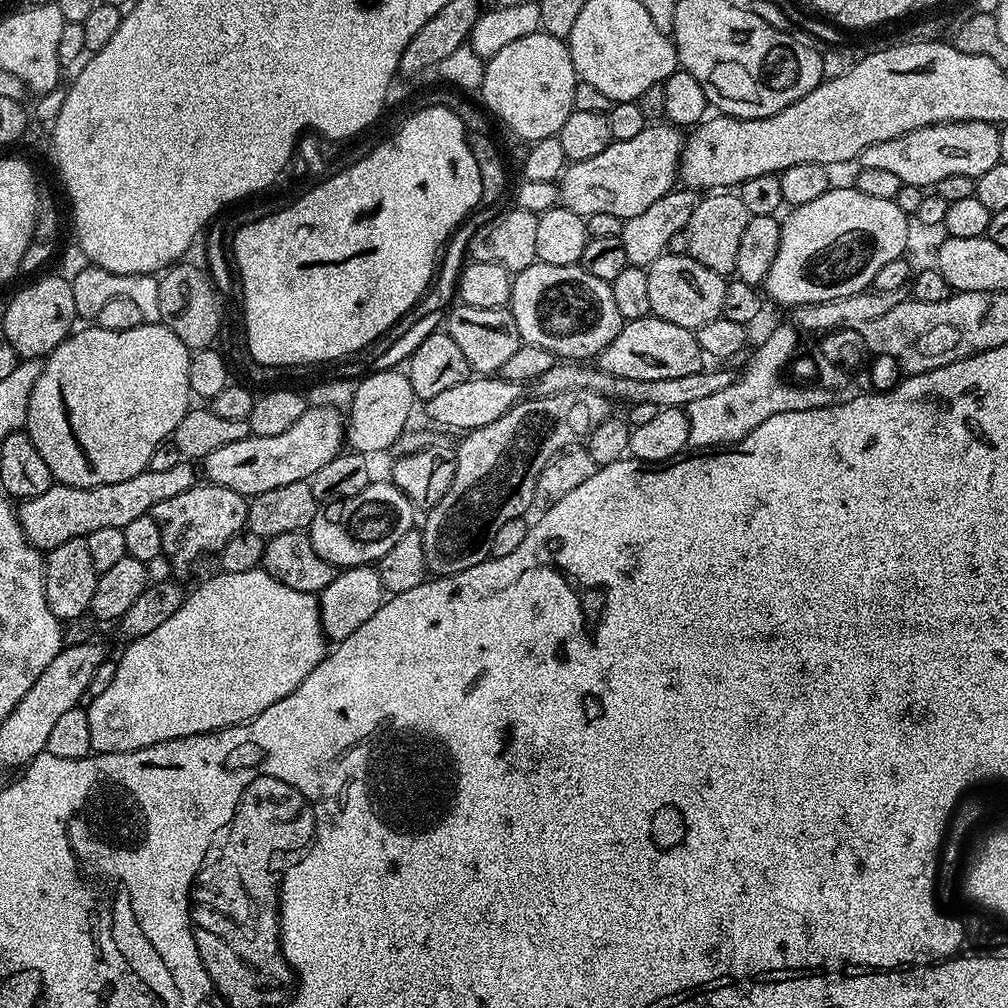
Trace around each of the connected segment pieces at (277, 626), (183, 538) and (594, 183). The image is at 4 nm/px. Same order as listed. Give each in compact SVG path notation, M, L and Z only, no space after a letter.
M263 567L254 570L246 570L242 574L230 574L229 572L217 571L216 576L209 580L204 580L196 589L189 591L185 595L182 606L174 610L171 618L166 618L162 626L150 630L142 638L131 641L121 656L116 660L114 678L110 681L110 686L102 690L93 698L93 704L87 708L88 721L90 722L90 746L92 752L129 752L130 750L142 750L151 744L166 742L174 738L186 738L187 736L197 736L203 732L217 732L220 728L231 728L234 724L245 724L248 720L253 720L262 710L274 706L274 702L282 702L296 687L322 662L326 655L326 637L324 627L320 621L320 601L317 593L293 590L290 586L282 586L278 578L270 578Z
M197 482L190 490L175 498L158 502L150 515L156 519L162 530L161 546L170 554L173 565L192 564L207 552L218 554L230 538L234 538L245 527L249 501L226 486Z
M652 122L642 130L642 134L634 138L613 140L610 146L606 146L606 150L602 150L602 154L586 158L586 162L569 163L565 167L564 174L558 181L559 203L585 218L590 214L614 214L614 218L623 221L634 218L642 214L642 210L650 210L650 206L654 206L658 198L673 191L678 180L680 152L684 149L684 142L681 129L667 122Z

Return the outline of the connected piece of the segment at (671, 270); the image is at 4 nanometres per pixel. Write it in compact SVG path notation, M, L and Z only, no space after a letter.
M665 254L649 264L646 271L651 315L674 322L674 326L693 330L706 326L706 322L714 322L720 316L722 297L726 295L725 277L714 274L714 270L706 270L706 266L694 257Z

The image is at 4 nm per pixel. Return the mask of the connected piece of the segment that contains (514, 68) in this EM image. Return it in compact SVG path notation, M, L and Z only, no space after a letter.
M541 30L526 34L526 38L518 38L518 42L510 42L510 46L498 50L498 54L487 57L478 95L514 135L531 142L560 133L562 122L574 111L572 103L577 83L567 43Z

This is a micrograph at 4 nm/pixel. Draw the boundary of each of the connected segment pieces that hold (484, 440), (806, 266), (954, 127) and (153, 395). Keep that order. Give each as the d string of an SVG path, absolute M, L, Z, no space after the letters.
M576 389L574 392L556 393L553 396L539 396L534 400L521 399L498 422L490 422L490 426L471 429L468 436L456 448L456 469L454 482L450 482L450 490L432 508L427 509L422 527L422 550L426 554L426 566L433 577L458 574L462 570L470 570L470 566L478 566L492 556L494 534L510 518L524 516L532 508L534 486L538 482L538 474L554 458L556 453L569 446L579 445L587 441L591 432L606 422L613 415L613 401L600 392L588 389Z
M836 186L829 187L828 192L826 194L822 194L822 198L814 198L814 202L806 202L802 206L798 206L797 208L792 208L789 211L788 217L783 217L781 226L780 226L780 241L778 242L778 252L774 254L774 262L770 262L770 270L766 274L766 278L764 279L764 283L762 285L763 291L766 293L768 291L768 296L772 300L777 300L780 304L785 304L788 310L791 310L796 307L806 306L808 303L822 303L822 302L830 302L831 299L836 298L846 298L848 295L858 294L859 292L863 292L865 290L872 288L872 279L874 278L874 274L878 274L878 270L882 270L882 266L886 266L886 262L894 262L895 260L901 259L905 255L904 247L906 246L906 232L907 232L907 224L909 217L901 210L900 207L896 205L895 200L887 200L886 198L870 198L870 194L862 194L855 188L854 186L848 186L848 188L836 188Z
M973 120L931 124L910 130L898 138L866 146L866 150L860 152L858 164L860 168L887 170L897 176L901 184L928 190L942 182L942 178L950 178L950 174L966 174L975 178L986 174L986 170L994 170L994 166L1000 163L999 133L997 125Z
M143 323L134 330L122 330L121 332L89 326L89 328L82 329L81 332L73 331L68 339L62 341L54 351L48 353L38 374L38 382L34 382L34 390L30 390L26 431L30 442L34 442L34 450L38 450L38 454L42 454L42 459L46 461L46 466L50 466L53 481L75 488L93 488L94 486L106 486L110 482L126 482L126 478L134 478L134 474L142 474L146 471L150 462L150 454L154 454L154 450L158 450L158 446L171 437L172 431L176 429L178 422L182 422L182 418L189 410L190 401L193 399L188 377L191 357L190 349L161 323Z

